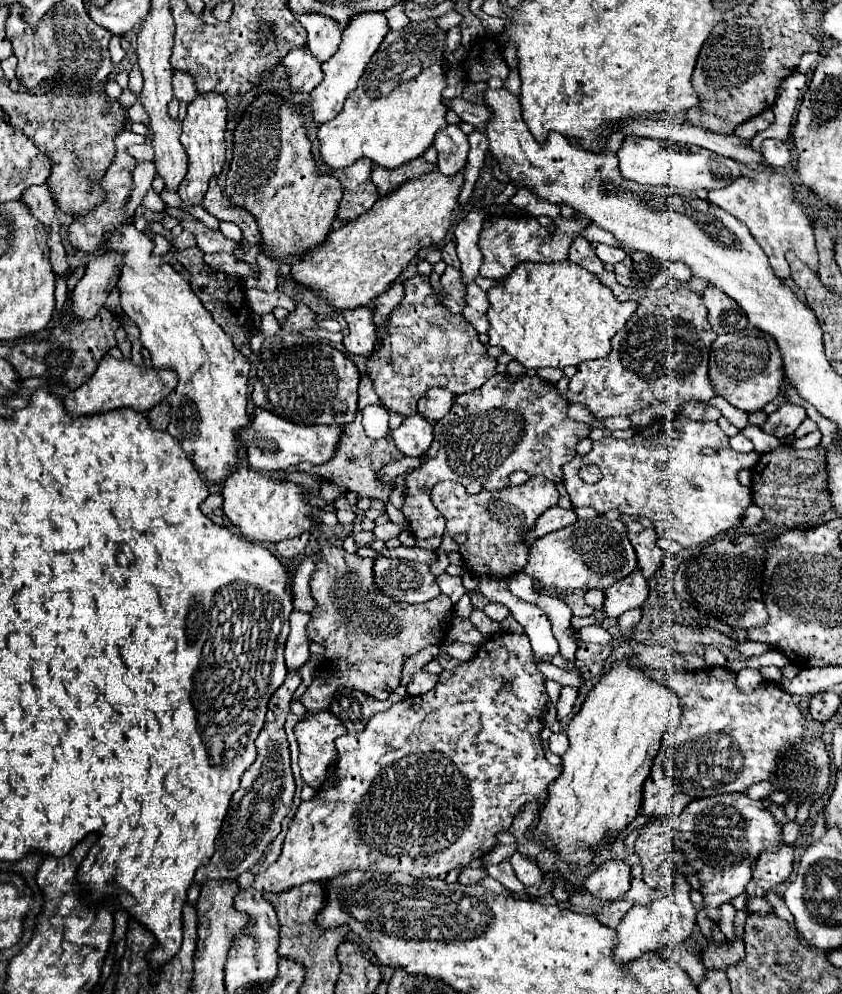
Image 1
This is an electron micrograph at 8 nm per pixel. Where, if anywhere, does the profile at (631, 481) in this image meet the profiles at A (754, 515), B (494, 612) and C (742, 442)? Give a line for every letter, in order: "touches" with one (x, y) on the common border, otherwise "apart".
A: touches (744, 512)
B: apart
C: touches (738, 450)

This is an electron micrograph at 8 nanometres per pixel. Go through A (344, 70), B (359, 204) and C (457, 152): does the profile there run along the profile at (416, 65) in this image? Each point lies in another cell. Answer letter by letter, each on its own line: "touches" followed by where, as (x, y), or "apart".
A: touches (357, 82)
B: touches (355, 162)
C: touches (437, 132)

